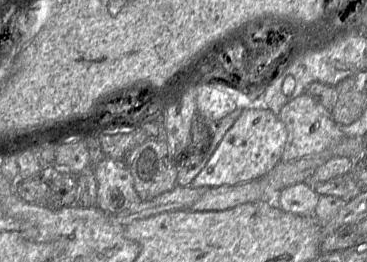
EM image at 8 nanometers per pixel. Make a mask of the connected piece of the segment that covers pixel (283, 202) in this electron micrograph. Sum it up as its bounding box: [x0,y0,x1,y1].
[277,182,319,216]

